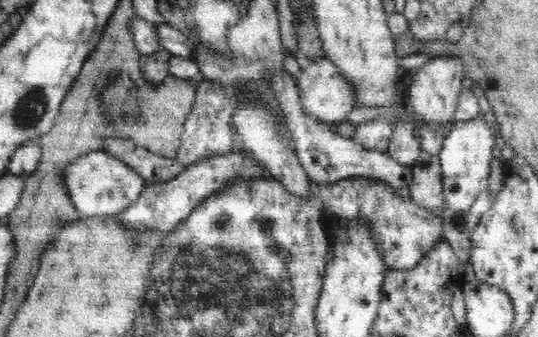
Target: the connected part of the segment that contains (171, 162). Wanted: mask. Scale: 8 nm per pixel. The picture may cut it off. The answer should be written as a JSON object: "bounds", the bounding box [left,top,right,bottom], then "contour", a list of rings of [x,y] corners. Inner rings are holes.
{"bounds":[101,136,185,185],"contour":[[[115,136],[105,139],[101,150],[131,167],[147,185],[170,181],[180,175],[185,167],[177,159],[154,155],[128,138]]]}

